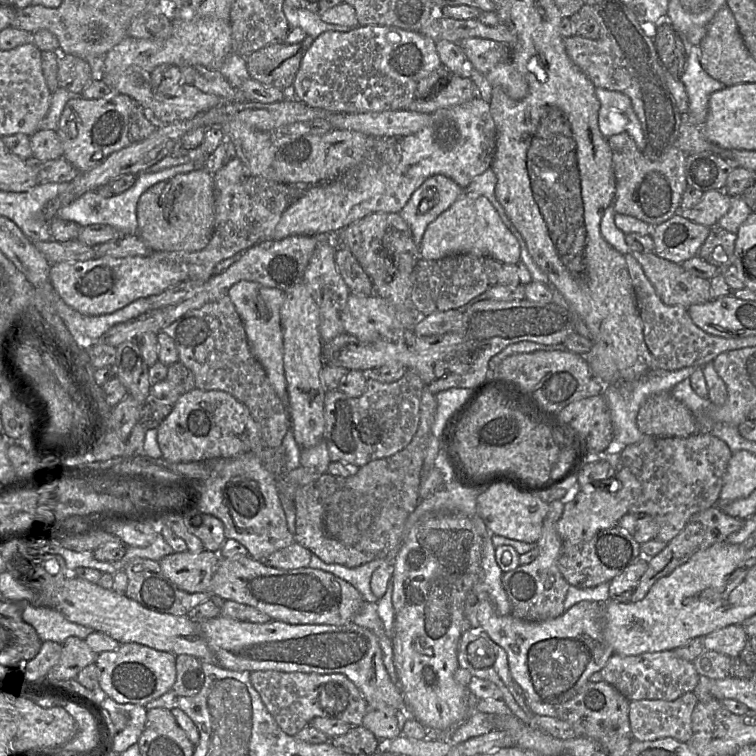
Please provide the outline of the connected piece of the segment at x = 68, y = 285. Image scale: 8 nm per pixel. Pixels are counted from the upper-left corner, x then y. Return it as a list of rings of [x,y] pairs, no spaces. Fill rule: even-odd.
[[[104,256],[76,262],[61,262],[50,268],[50,282],[61,299],[72,309],[87,316],[113,313],[131,302],[159,295],[181,282],[181,272],[151,257],[113,258]]]

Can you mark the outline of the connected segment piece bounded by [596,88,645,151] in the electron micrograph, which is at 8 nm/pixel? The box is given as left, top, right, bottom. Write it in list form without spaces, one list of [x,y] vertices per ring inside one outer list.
[[[596,88],[596,96],[600,103],[599,127],[603,136],[608,139],[626,132],[633,138],[637,147],[644,151],[644,133],[630,98],[621,92],[603,88]]]

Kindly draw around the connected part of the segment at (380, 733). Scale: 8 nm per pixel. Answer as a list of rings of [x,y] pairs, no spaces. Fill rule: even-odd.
[[[392,706],[379,709],[368,709],[363,717],[362,725],[378,740],[392,740],[402,734],[399,727],[400,711]]]

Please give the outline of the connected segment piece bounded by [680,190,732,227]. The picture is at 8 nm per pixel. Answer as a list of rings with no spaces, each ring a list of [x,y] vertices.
[[[710,190],[693,209],[680,213],[694,223],[707,227],[718,225],[731,208],[732,197],[725,191]]]

